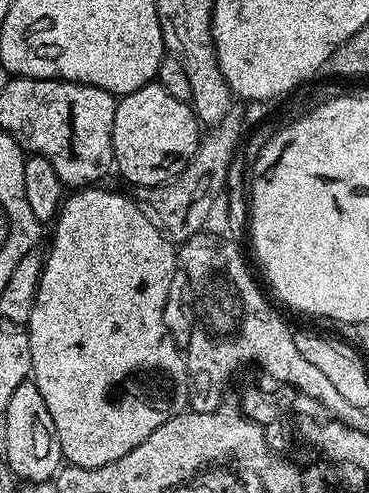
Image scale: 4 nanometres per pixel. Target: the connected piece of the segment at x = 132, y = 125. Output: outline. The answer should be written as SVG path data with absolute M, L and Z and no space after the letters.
M157 82L133 90L116 103L113 114L113 154L115 168L136 189L156 188L185 170L199 149L201 125L195 109L186 100L173 98Z

